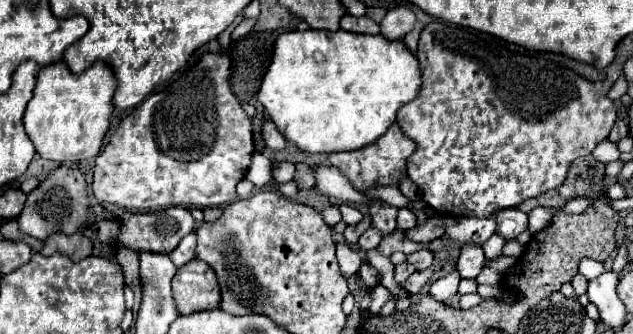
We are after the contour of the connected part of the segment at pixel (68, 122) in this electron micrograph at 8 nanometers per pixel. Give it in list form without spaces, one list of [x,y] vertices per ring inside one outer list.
[[[62,60],[44,66],[38,72],[34,96],[24,112],[26,134],[34,142],[36,152],[54,162],[80,162],[98,156],[102,138],[110,128],[114,88],[116,78],[106,62],[92,64],[84,74],[72,74]]]

